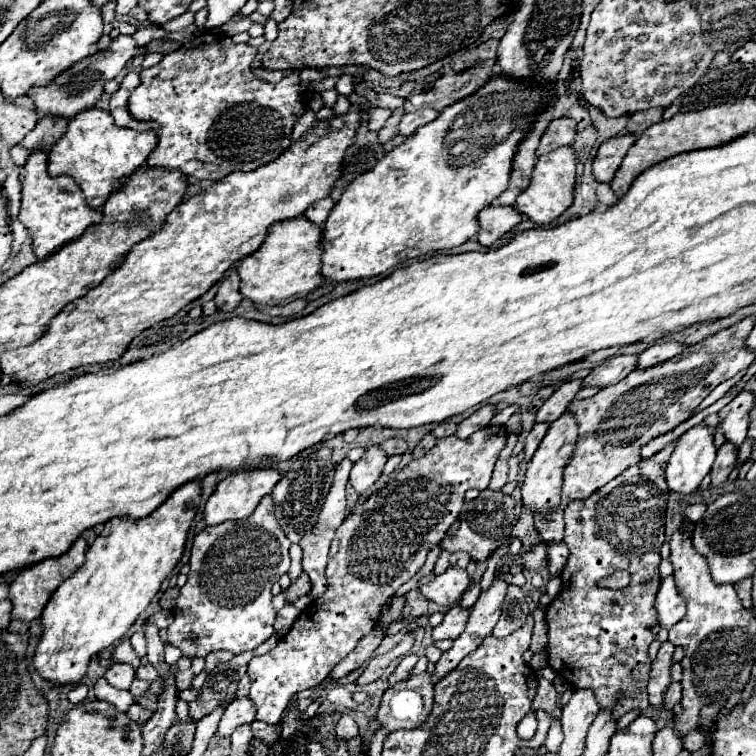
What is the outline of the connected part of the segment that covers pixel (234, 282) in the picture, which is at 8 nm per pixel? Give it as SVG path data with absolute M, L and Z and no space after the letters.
M236 269L230 271L230 275L226 279L222 279L218 293L214 297L218 309L222 311L232 311L240 301L242 301L242 293L240 293L240 277L236 273Z

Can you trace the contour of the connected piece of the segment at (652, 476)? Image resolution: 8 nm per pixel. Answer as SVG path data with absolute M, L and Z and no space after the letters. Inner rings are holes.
M676 441L666 445L660 453L644 459L624 473L614 477L604 487L596 489L592 497L576 499L564 509L564 543L570 549L568 561L560 573L562 591L546 607L546 625L548 625L548 665L574 689L590 689L596 695L600 709L610 709L614 719L620 719L628 711L644 713L648 703L648 677L652 661L648 657L648 647L656 639L660 627L656 625L654 597L660 587L658 563L660 563L660 545L664 543L664 511L668 503L668 485L664 479L664 467L670 459ZM614 571L628 571L630 585L624 589L606 589L598 583L610 577Z

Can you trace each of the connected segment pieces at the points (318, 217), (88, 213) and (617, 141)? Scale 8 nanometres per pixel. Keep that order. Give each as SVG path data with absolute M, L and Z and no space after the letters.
M324 197L324 199L316 201L316 203L312 203L312 205L306 209L304 215L306 215L310 221L322 225L322 223L328 219L332 207L334 207L334 199L332 199L332 197Z
M36 149L30 153L30 157L24 165L22 207L20 207L20 215L18 215L20 221L32 233L34 253L38 259L44 259L46 255L58 251L62 245L80 237L88 225L100 223L100 219L102 219L102 211L86 205L84 193L78 189L76 181L70 175L50 177L46 165L48 165L46 149Z
M616 135L608 141L604 141L598 149L598 155L594 159L594 177L596 181L602 181L602 183L610 183L616 169L620 167L622 159L626 157L628 149L634 145L636 141L636 135Z

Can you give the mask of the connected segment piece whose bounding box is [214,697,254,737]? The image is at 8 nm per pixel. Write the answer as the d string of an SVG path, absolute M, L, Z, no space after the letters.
M236 697L226 709L224 715L218 723L216 729L216 737L230 737L232 731L240 725L248 725L254 721L254 713L252 713L252 703L248 701L248 697Z

